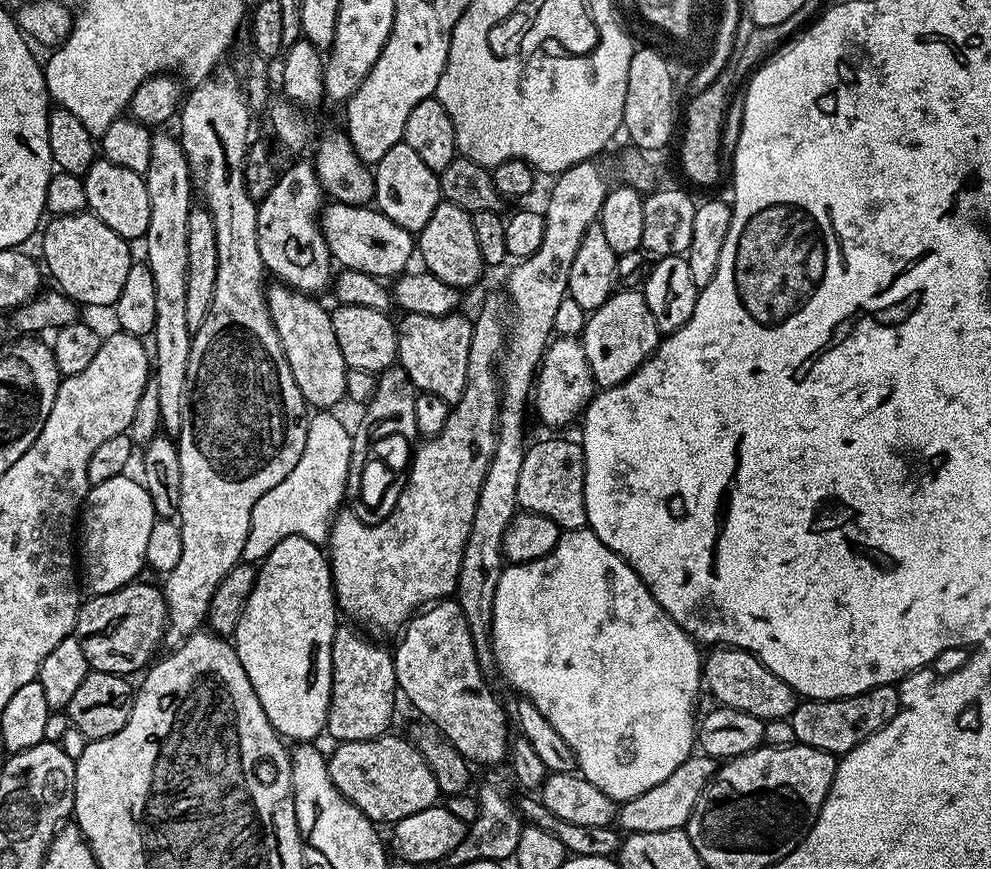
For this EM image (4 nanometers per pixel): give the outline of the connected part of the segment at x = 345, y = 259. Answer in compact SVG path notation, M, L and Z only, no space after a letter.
M328 202L319 213L318 223L324 232L332 259L340 268L362 270L377 278L396 278L414 260L413 233L390 222L390 218L386 218L386 214L375 207Z

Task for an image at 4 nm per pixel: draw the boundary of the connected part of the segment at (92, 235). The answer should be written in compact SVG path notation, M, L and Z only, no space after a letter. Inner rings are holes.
M85 210L73 216L58 216L47 221L44 232L43 267L56 279L55 287L77 305L111 309L122 294L122 285L134 256L129 241L123 240L106 222ZM49 223L49 224L48 224ZM48 224L48 229L47 228ZM48 267L48 268L47 268Z

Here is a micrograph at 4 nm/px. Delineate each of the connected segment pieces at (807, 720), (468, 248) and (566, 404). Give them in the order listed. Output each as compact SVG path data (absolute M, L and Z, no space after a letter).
M883 684L862 694L843 696L837 700L801 699L790 717L797 744L814 746L823 752L843 754L854 750L870 734L882 730L900 712L900 699L895 687Z
M441 202L430 214L430 222L418 234L418 260L423 267L434 273L442 282L461 290L467 290L471 284L480 280L480 271L486 265L482 254L478 254L478 242L474 239L472 213L462 206Z
M574 336L553 339L544 352L534 385L534 412L548 428L564 428L571 420L579 421L594 395L590 362L583 343Z

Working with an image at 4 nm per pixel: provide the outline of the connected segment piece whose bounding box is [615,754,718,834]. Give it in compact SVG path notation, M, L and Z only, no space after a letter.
M703 754L688 756L686 762L682 762L682 766L678 766L678 770L670 774L670 778L666 778L666 782L658 782L658 786L650 786L650 790L646 790L646 794L638 794L638 798L623 801L616 813L615 823L628 834L633 832L658 834L662 830L684 828L692 813L692 807L698 802L704 787L712 781L717 767L717 761L711 756Z

